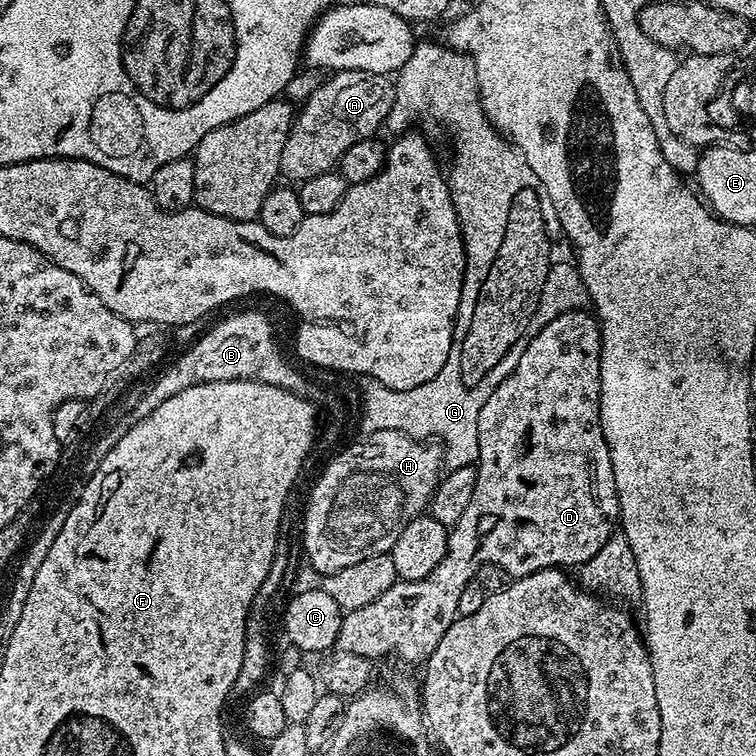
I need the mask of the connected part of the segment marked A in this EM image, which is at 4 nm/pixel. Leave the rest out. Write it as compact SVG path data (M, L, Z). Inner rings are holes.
M362 70L329 75L295 113L288 141L282 146L280 176L303 182L333 171L354 142L375 137L379 133L376 131L385 127L393 99L394 88L388 76L375 76Z

